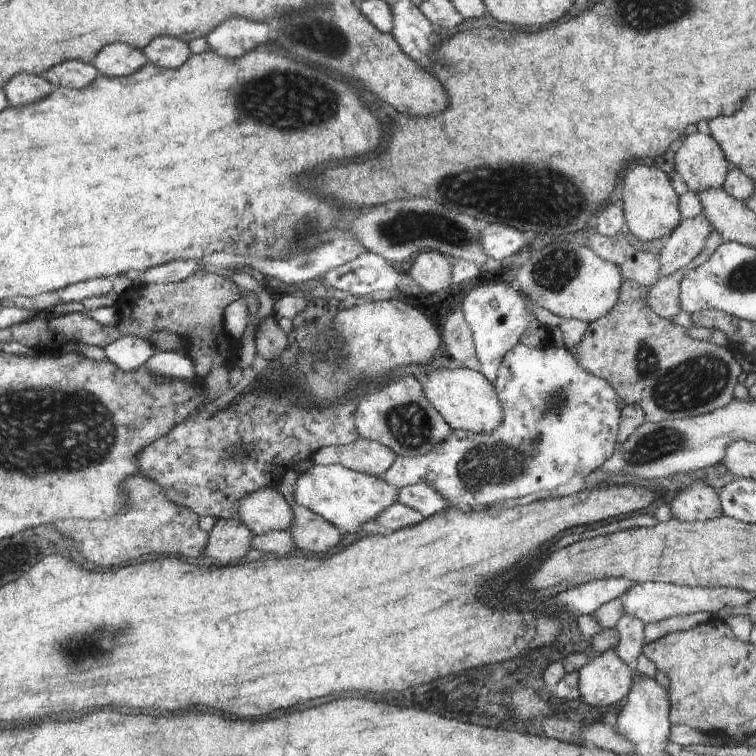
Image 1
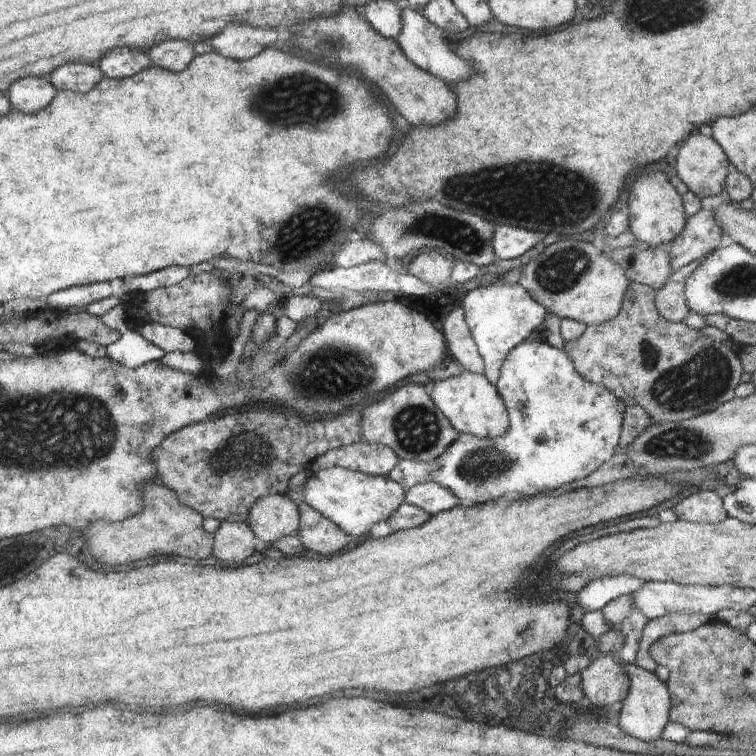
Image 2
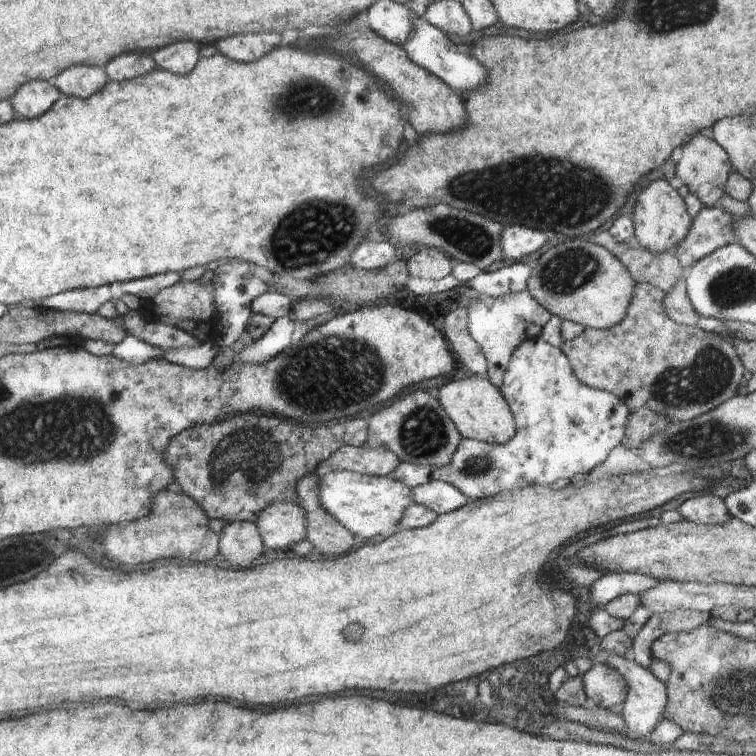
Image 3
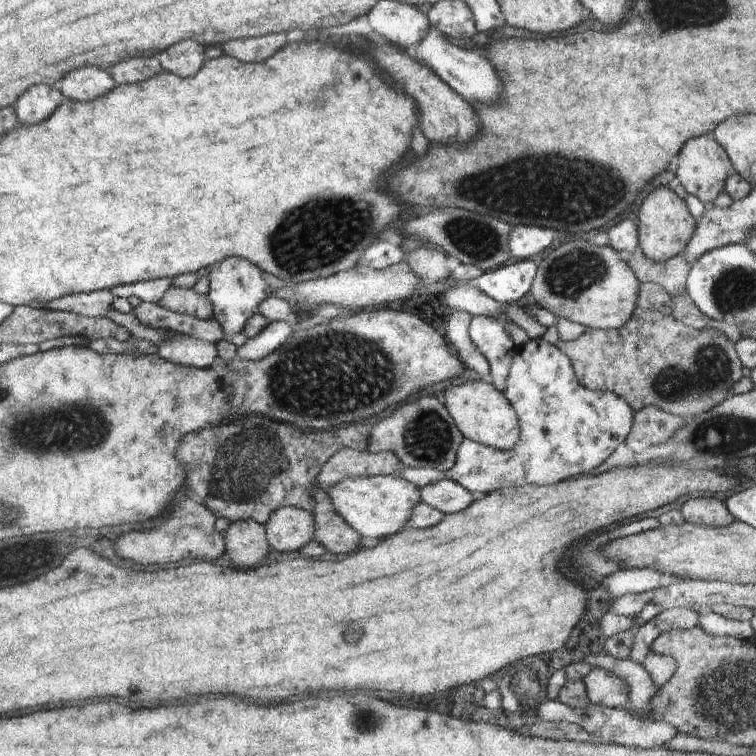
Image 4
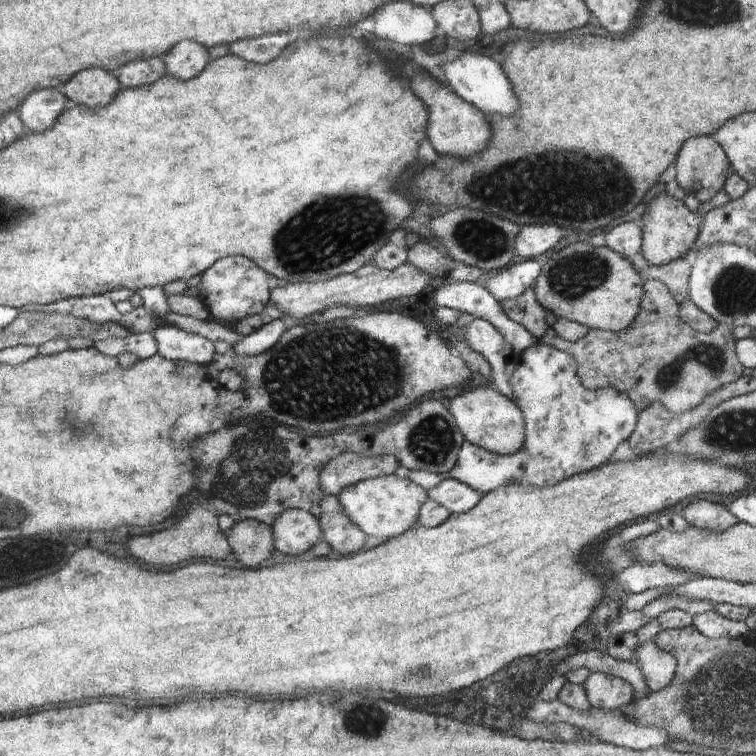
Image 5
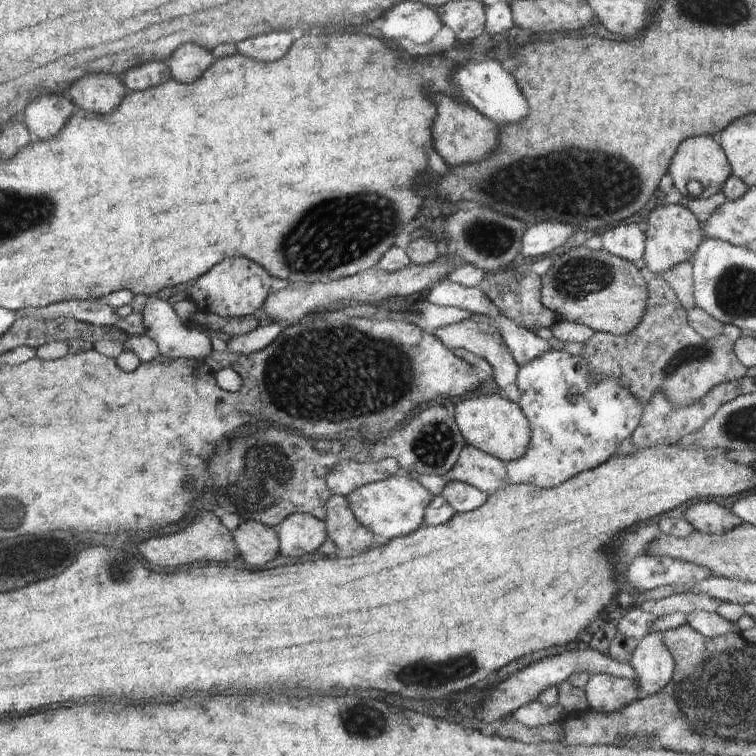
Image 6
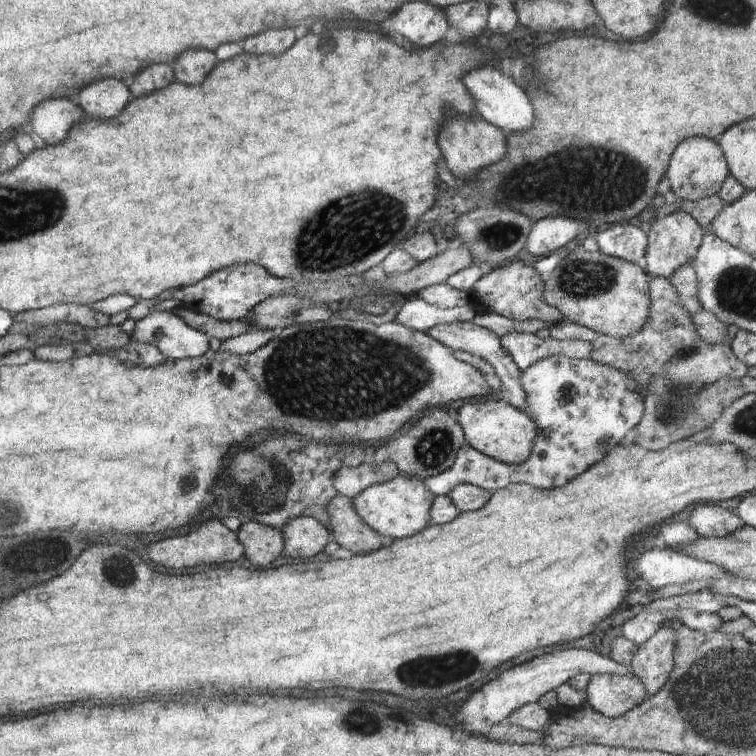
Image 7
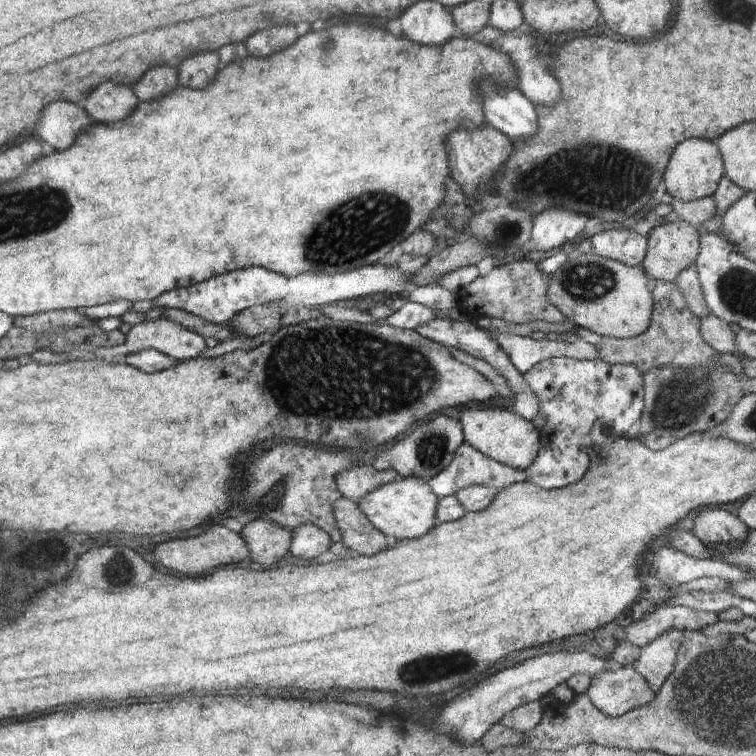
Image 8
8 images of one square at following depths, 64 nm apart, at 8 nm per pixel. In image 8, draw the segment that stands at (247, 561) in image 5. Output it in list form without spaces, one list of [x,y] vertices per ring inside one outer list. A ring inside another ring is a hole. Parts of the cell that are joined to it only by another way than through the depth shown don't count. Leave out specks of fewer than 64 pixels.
[[[245,520],[241,537],[248,546],[249,556],[262,566],[272,566],[284,558],[292,544],[292,532],[270,520]]]

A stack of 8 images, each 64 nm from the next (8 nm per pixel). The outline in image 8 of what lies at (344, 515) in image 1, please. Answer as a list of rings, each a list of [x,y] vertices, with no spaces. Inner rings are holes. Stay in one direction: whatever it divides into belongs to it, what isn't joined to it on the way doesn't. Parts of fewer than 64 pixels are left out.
[[[403,478],[376,488],[374,492],[366,494],[360,502],[357,502],[362,514],[370,520],[372,526],[377,528],[385,536],[394,538],[418,538],[424,536],[434,524],[436,524],[436,508],[438,508],[438,497],[427,481],[420,478]]]

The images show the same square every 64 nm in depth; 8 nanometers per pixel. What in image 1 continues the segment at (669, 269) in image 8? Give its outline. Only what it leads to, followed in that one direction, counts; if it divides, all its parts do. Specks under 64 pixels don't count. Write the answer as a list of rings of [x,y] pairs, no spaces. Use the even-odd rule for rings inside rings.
[[[632,161],[624,168],[621,206],[626,220],[626,231],[636,236],[638,240],[650,242],[666,235],[670,236],[672,230],[682,222],[683,217],[678,210],[679,196],[666,173],[657,166],[642,163],[642,161]]]

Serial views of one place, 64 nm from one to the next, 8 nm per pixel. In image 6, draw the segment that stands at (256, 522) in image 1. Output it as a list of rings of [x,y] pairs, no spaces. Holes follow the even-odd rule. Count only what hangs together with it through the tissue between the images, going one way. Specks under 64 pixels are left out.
[[[306,513],[288,515],[275,530],[280,542],[279,552],[296,558],[316,552],[328,540],[324,521]]]

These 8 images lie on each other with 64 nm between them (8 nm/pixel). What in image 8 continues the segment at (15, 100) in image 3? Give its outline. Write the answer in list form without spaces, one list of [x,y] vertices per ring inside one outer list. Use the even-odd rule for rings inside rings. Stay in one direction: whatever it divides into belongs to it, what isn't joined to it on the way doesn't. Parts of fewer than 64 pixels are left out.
[[[52,102],[40,112],[36,134],[56,151],[74,144],[78,130],[92,124],[88,114],[72,102]]]

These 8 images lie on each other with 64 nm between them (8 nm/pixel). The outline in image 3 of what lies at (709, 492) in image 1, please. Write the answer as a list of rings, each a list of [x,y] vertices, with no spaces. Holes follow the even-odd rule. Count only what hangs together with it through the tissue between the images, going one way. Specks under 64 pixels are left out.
[[[707,492],[682,502],[677,510],[682,518],[694,524],[721,525],[733,519],[724,499]]]

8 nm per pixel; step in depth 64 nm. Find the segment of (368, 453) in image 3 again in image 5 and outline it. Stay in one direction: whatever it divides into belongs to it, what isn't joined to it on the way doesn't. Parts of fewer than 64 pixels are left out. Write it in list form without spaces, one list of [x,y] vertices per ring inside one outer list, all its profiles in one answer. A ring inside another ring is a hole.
[[[344,452],[336,456],[320,474],[320,488],[328,495],[338,496],[344,488],[356,486],[358,482],[383,476],[394,475],[399,466],[392,455],[358,456],[353,452]]]

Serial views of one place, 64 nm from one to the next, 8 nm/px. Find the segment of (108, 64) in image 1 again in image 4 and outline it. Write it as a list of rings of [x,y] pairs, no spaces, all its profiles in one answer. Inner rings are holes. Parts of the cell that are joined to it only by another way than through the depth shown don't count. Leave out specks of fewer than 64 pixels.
[[[126,58],[116,66],[108,68],[108,74],[116,84],[142,82],[154,76],[156,72],[160,72],[160,64],[156,58]]]

